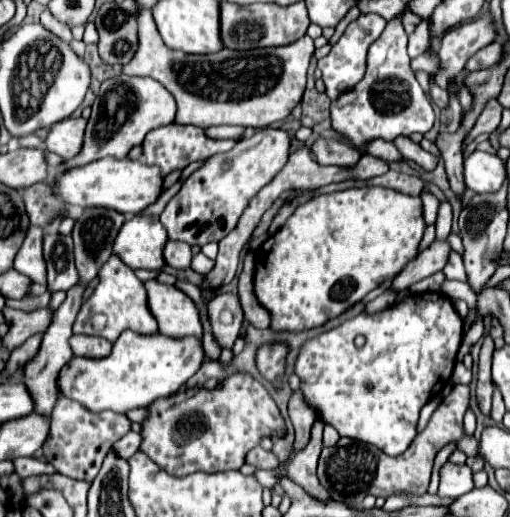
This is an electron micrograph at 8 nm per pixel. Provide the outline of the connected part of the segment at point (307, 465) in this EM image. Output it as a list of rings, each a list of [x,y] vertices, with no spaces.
[[[317,419],[313,429],[311,429],[311,437],[309,443],[303,449],[295,449],[291,447],[289,459],[287,459],[287,475],[293,477],[293,481],[297,481],[307,493],[313,493],[313,497],[325,497],[325,501],[329,499],[329,493],[325,493],[325,489],[321,489],[315,469],[317,469],[317,459],[321,453],[321,437],[323,437],[323,421]]]

